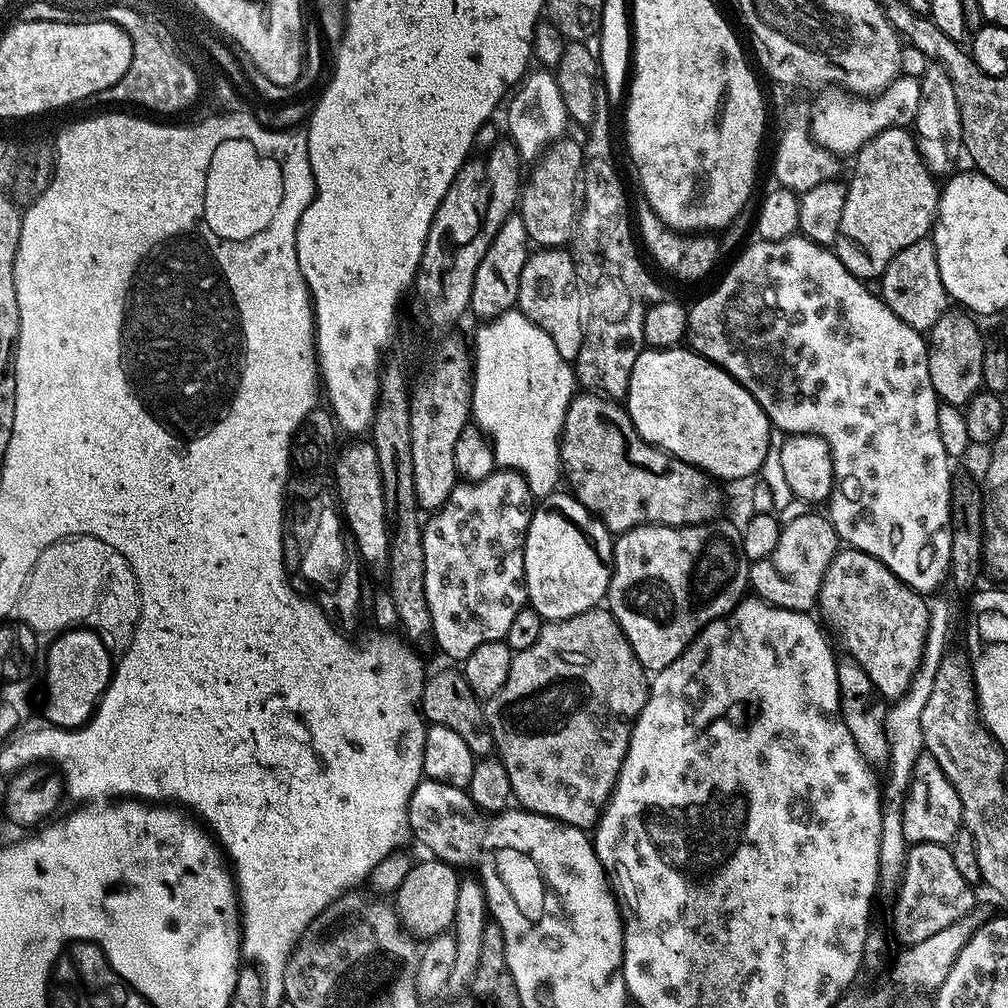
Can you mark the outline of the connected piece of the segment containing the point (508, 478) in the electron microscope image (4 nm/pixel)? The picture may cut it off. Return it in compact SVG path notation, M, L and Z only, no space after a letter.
M494 470L486 478L471 482L457 483L456 489L446 498L441 508L435 509L432 516L423 521L424 530L424 565L426 566L426 602L430 606L430 618L432 619L431 639L436 639L436 644L449 656L449 661L462 662L470 654L470 650L482 646L482 642L494 642L503 640L506 630L510 630L510 622L514 622L514 614L522 610L528 604L528 588L524 585L524 539L530 526L530 518L534 507L534 497L529 490L523 475L511 470Z

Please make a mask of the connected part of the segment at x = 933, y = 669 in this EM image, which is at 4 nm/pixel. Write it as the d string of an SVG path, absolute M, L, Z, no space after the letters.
M928 600L928 633L924 643L924 653L920 659L920 668L904 696L889 707L884 723L884 733L888 743L888 782L883 785L883 804L880 814L880 879L881 881L899 881L910 847L902 830L904 799L908 796L908 787L912 781L914 762L925 755L926 749L922 738L922 706L930 699L930 690L934 690L934 674L938 672L938 662L949 649L948 644L948 604L944 600Z

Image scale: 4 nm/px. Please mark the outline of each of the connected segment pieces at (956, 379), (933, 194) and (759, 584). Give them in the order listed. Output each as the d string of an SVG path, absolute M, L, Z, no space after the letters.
M949 310L942 314L942 318L938 318L938 322L934 322L931 332L927 333L930 382L943 403L964 406L974 393L981 391L982 354L986 337L980 333L975 322L967 311Z
M887 128L870 142L866 142L855 153L856 165L852 168L852 180L847 181L846 206L843 207L834 251L836 257L862 281L872 282L884 275L886 266L906 246L925 239L931 233L936 218L936 207L940 201L940 188L937 179L928 172L916 147L916 137L908 128Z
M808 510L805 516L796 516L780 529L778 546L765 560L753 560L748 566L751 591L767 604L786 610L811 613L820 599L820 587L826 570L835 558L842 541L827 515Z

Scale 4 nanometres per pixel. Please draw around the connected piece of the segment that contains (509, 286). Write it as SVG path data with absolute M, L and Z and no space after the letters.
M518 214L508 217L499 228L494 242L478 264L474 276L474 290L471 291L469 309L471 315L477 316L477 321L491 322L499 316L509 313L516 305L518 285L521 282L522 267L530 255L530 244L526 234L525 224Z

